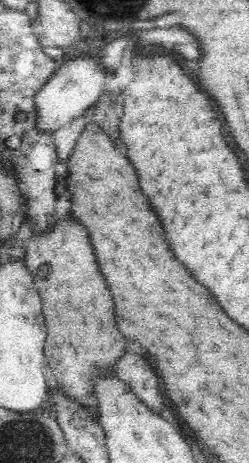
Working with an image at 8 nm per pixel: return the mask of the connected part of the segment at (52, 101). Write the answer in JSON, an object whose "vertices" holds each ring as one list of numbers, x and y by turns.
{"vertices":[[98,48,84,49,78,55,68,56,36,94,40,129,56,133,62,127,68,126,78,117,83,116,90,105,100,98,107,74,108,71,102,64,102,56]]}

